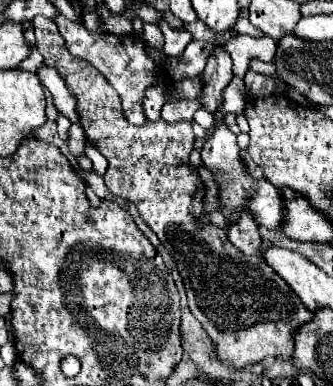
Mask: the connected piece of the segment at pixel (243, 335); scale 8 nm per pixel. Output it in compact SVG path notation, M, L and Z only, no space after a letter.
M36 17L32 23L44 65L54 67L66 81L76 99L76 111L88 143L108 159L104 173L106 187L138 207L140 217L176 261L184 279L188 307L210 335L218 357L232 367L248 367L280 357L292 359L294 333L312 321L314 313L304 309L300 297L264 261L266 241L262 241L256 253L244 255L228 241L224 229L212 223L196 225L206 215L206 185L198 169L190 167L188 161L194 149L192 125L188 121L166 123L162 117L158 121L146 121L140 127L128 123L116 89L88 61L68 55L66 41L56 23L46 17Z

